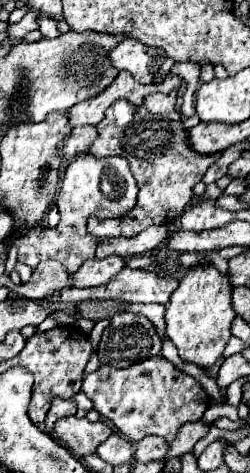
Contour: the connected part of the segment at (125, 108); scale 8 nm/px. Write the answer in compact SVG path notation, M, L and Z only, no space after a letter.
M128 100L114 102L106 110L106 118L96 128L98 128L98 138L90 146L90 154L96 154L96 156L124 156L130 162L130 170L132 170L132 174L134 174L134 178L136 178L136 182L140 186L138 202L136 202L136 206L128 214L124 214L124 218L104 218L104 222L100 222L100 218L88 218L88 232L92 236L96 236L96 238L104 238L104 236L126 236L126 238L132 238L132 236L140 234L142 230L146 230L150 226L170 224L192 202L192 198L194 198L192 186L202 180L206 168L212 162L216 162L218 156L220 156L220 152L216 152L216 154L200 154L200 152L192 150L192 146L188 142L188 130L182 126L180 120L154 116L144 106L128 104Z

